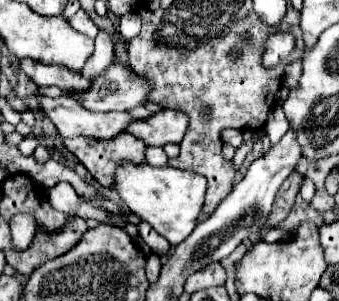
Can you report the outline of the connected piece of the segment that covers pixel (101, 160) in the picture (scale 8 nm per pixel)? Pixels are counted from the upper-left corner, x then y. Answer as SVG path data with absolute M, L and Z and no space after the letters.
M121 134L115 140L87 140L83 136L65 138L65 148L89 170L89 174L101 186L113 184L113 172L121 160L145 162L145 144L131 134Z

